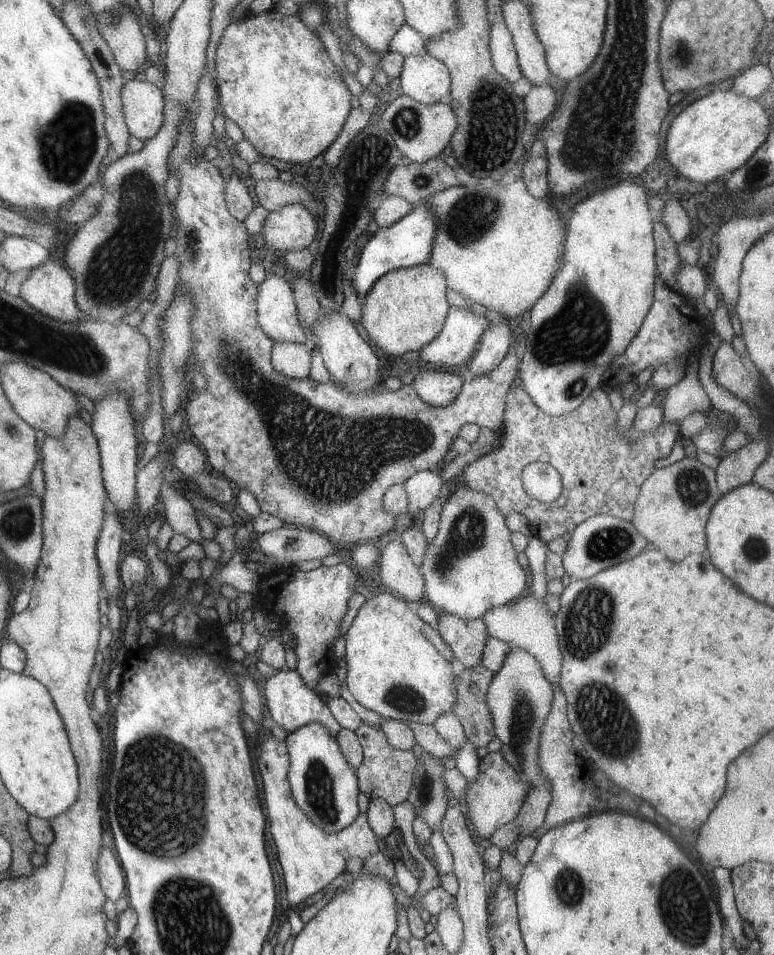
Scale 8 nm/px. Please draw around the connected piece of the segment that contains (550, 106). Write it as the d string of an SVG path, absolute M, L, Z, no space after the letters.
M531 85L529 92L523 98L525 122L542 126L555 110L553 90L547 86Z

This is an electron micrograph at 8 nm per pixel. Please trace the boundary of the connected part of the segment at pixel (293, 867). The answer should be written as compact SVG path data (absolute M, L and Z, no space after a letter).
M258 733L257 768L261 774L263 784L263 800L267 808L269 818L269 832L275 842L279 864L283 872L285 882L287 906L298 908L305 898L319 892L322 888L330 886L334 882L341 881L345 877L344 864L349 857L367 860L377 852L376 834L369 828L367 815L358 813L355 820L335 834L325 834L311 822L297 808L297 804L291 796L291 790L287 782L287 769L289 758L285 742L273 736L263 736Z

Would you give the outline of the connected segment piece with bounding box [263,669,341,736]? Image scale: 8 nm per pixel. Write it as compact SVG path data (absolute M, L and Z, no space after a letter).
M281 669L274 673L274 675L269 675L263 686L263 692L273 725L281 726L287 734L293 732L293 730L297 730L305 722L317 722L317 724L325 726L325 730L331 736L336 736L341 728L339 723L333 718L331 712L329 712L326 699L316 691L311 690L301 680L301 676L293 670Z

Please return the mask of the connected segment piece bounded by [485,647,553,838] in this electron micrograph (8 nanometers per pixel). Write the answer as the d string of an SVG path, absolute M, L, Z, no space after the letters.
M514 647L507 652L503 666L493 674L485 692L485 704L491 713L494 736L501 742L498 751L515 770L517 778L531 784L515 817L520 838L532 835L533 830L541 826L551 802L549 782L539 773L537 766L537 748L541 725L551 710L552 700L552 686L545 680L540 664L525 650Z

